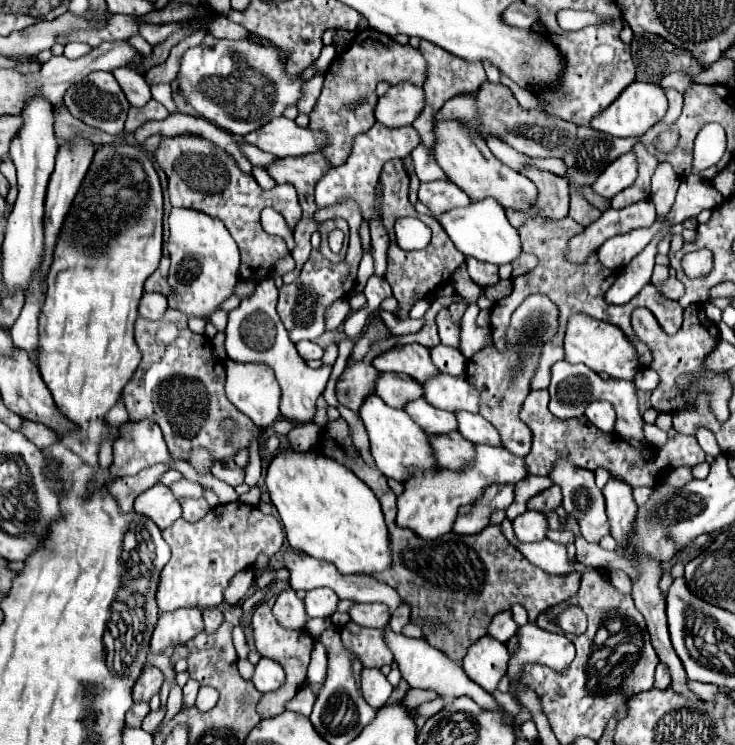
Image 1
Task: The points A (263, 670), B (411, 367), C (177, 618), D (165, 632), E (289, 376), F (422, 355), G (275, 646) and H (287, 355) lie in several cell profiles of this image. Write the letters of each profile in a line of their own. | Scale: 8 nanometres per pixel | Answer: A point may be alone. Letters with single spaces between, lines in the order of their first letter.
A
B F
C D
E H
G

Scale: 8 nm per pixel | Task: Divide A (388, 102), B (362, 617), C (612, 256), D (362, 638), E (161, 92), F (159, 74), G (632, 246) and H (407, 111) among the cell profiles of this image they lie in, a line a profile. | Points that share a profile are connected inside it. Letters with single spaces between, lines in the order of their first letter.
A H
B
C G
D
E
F

